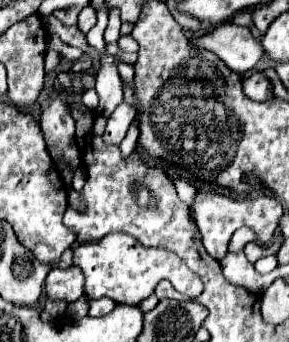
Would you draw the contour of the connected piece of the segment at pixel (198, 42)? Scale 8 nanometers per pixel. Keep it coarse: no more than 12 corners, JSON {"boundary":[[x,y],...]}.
{"boundary":[[217,25],[193,47],[215,53],[231,71],[251,71],[263,57],[247,27]]}

